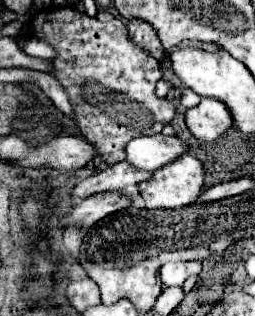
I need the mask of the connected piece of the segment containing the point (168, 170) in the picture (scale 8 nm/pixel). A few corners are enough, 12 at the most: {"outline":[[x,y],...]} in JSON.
{"outline":[[189,153],[137,187],[145,207],[195,203],[201,161]]}

